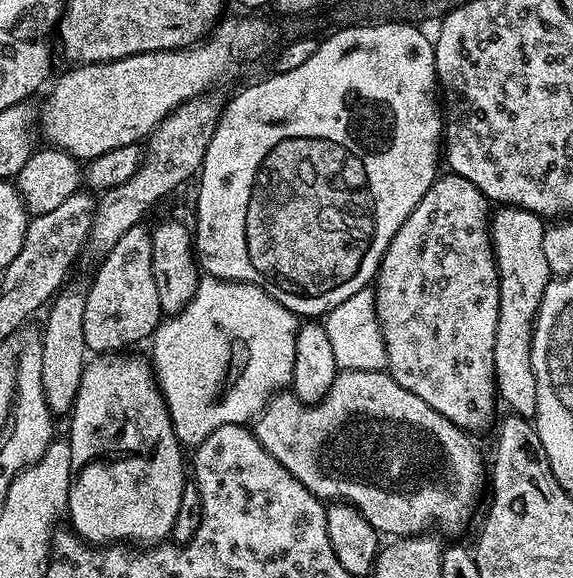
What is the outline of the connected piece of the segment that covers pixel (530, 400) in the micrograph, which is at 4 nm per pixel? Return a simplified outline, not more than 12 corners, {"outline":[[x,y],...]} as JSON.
{"outline":[[499,206],[495,390],[531,418],[531,326],[553,278],[545,220]]}

